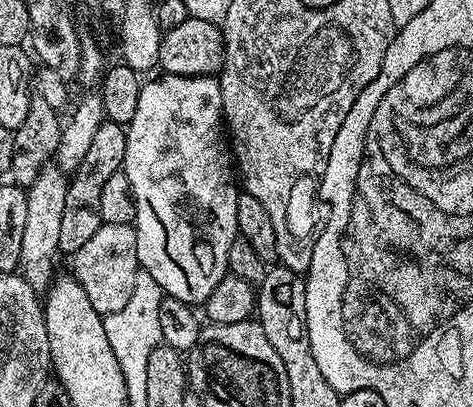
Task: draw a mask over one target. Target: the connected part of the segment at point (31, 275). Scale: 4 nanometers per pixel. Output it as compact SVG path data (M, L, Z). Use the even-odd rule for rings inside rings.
M49 162L43 165L35 181L26 188L28 198L28 215L24 222L24 238L20 241L20 258L17 271L22 280L32 286L39 294L45 293L56 275L54 259L60 256L60 221L64 215L64 198L68 183L67 173L61 171L57 164Z

